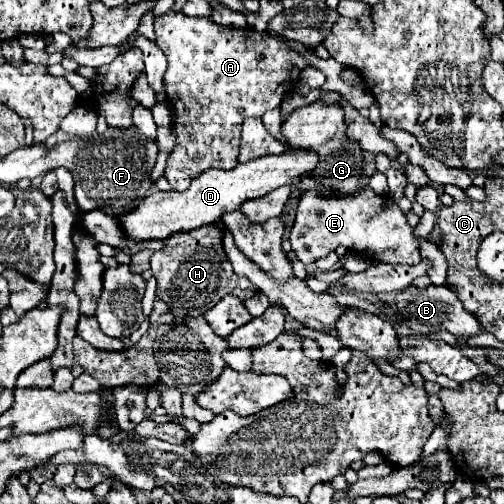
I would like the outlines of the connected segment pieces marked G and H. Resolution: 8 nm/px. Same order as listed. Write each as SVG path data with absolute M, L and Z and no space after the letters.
M320 103L300 107L292 111L288 119L282 123L282 135L290 149L304 149L322 155L318 165L310 171L310 177L318 185L318 189L322 189L326 195L338 195L338 193L352 195L352 191L358 191L360 185L364 183L362 175L364 151L360 143L350 141L346 137L344 111L340 111L340 107L320 107Z
M210 223L208 227L200 227L196 231L172 233L168 239L164 239L164 247L152 255L152 273L158 281L156 295L166 301L174 317L200 317L228 293L242 301L252 299L258 293L248 279L238 277L232 271L222 245L224 231L224 227Z

